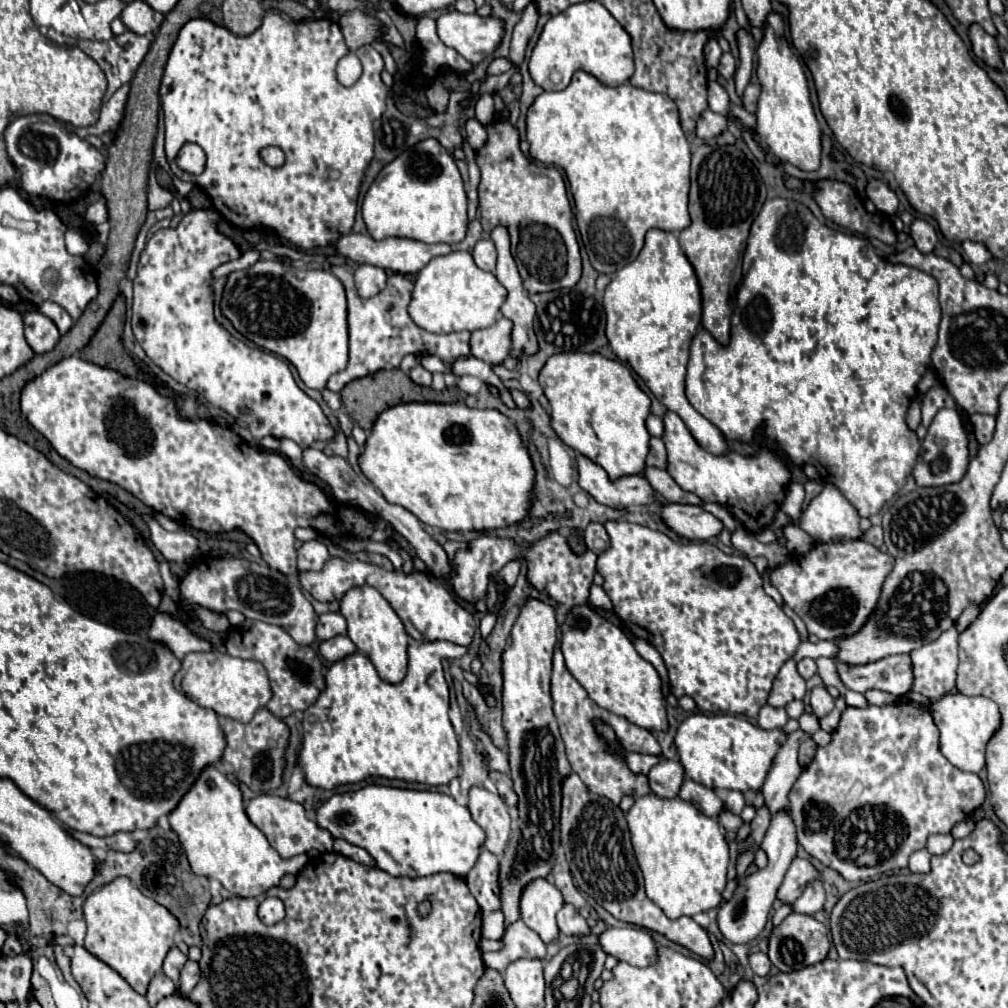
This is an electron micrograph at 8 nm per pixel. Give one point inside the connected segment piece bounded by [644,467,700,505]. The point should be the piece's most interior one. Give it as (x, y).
(659, 479)

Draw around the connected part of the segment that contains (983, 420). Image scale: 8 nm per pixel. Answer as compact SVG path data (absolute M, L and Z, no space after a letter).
M970 415L970 423L974 427L974 437L978 443L988 443L992 433L994 433L994 425L996 419L992 415Z

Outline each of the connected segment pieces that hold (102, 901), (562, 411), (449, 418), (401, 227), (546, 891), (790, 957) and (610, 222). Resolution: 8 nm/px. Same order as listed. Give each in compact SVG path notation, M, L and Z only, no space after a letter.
M116 877L114 881L106 883L100 891L88 895L86 901L84 901L84 919L86 919L86 925L88 925L84 947L92 955L96 955L100 961L108 963L114 971L118 971L136 993L144 995L146 989L148 989L150 979L156 973L162 971L162 961L174 945L174 935L180 929L178 919L164 905L160 905L154 899L142 895L128 877Z
M580 351L558 353L546 361L538 381L540 385L548 387L544 389L544 395L552 407L550 425L568 447L604 467L610 479L622 475L636 475L644 471L644 459L648 453L648 439L650 439L644 421L650 415L650 397L642 389L638 389L636 381L632 379L624 363L606 359L600 353L580 353Z
M400 403L382 411L358 457L362 473L388 503L402 505L422 523L442 531L490 531L526 517L532 499L534 467L514 423L494 409L470 409L464 403Z
M424 139L390 161L368 189L362 217L374 239L406 237L422 243L460 243L466 237L468 199L454 157L436 141Z
M532 879L520 895L520 917L522 921L536 931L544 943L550 943L558 937L556 913L562 909L564 899L554 883L548 879Z
M796 911L790 913L778 927L774 927L768 937L768 957L770 957L772 965L784 973L800 971L818 961L824 961L828 955L828 949L830 949L830 941L826 935L826 927L820 921L816 921L814 917L802 915Z
M576 71L566 89L544 91L536 97L528 109L526 139L532 159L564 169L576 205L578 231L588 259L598 273L610 275L614 269L632 263L644 247L648 229L658 227L680 233L690 225L688 139L680 125L678 109L668 95L632 87L630 83L606 87L590 73Z

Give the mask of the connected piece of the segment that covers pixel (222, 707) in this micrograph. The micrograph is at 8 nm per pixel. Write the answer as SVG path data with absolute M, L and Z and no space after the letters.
M188 653L182 659L182 667L178 671L180 677L180 689L194 699L198 705L216 711L222 717L236 719L240 723L246 723L254 717L258 707L264 707L270 693L270 683L266 677L266 669L258 661L244 661L238 657L232 657L228 653Z

